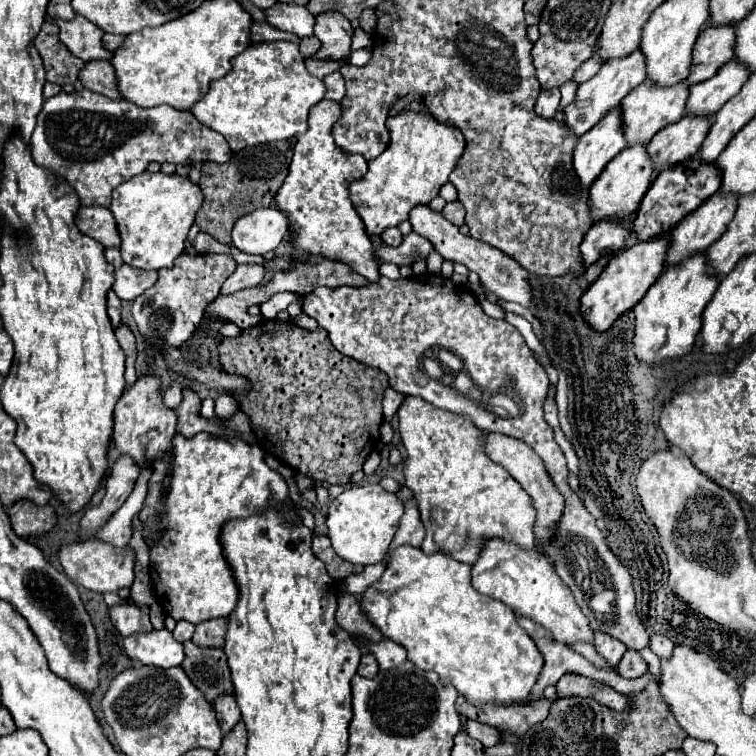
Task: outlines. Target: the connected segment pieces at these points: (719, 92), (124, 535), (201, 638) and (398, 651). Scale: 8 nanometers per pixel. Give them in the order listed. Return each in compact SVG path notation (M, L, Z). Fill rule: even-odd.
M728 61L722 65L714 77L704 83L696 83L690 89L690 99L686 103L686 113L690 115L714 115L722 105L732 99L742 85L748 81L746 69L738 61Z
M144 469L136 481L134 491L126 499L126 503L110 517L110 521L100 529L96 539L102 539L114 547L124 547L132 539L132 519L140 513L146 493L148 493L148 479L152 471Z
M228 619L202 621L200 625L196 625L196 633L192 641L198 647L222 647L226 637L226 625L228 625Z
M390 639L380 641L380 643L368 641L368 647L370 647L370 653L376 657L376 661L378 661L378 665L380 665L382 671L400 667L402 663L408 661L406 649L402 649L400 645L394 645L394 641L390 641Z

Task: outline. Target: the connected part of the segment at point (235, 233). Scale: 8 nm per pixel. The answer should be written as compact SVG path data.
M256 209L240 217L232 229L232 243L244 253L274 251L288 231L288 219L278 209Z

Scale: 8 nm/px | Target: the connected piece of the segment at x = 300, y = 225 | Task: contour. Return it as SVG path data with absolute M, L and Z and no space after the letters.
M324 99L314 105L314 109L310 109L308 131L296 135L298 141L294 147L290 171L274 201L278 209L288 213L290 223L294 223L290 231L292 245L296 249L348 263L356 273L364 275L370 283L376 283L380 275L378 263L374 261L374 247L348 193L348 183L362 177L368 165L362 155L346 153L334 145L332 127L340 115L342 105L330 99Z

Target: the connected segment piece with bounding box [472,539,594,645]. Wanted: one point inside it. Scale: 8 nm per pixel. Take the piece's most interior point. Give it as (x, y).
(524, 580)

